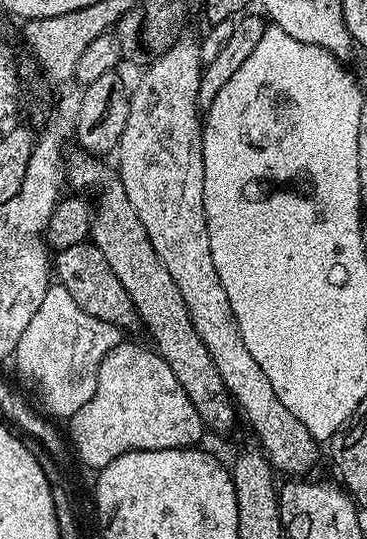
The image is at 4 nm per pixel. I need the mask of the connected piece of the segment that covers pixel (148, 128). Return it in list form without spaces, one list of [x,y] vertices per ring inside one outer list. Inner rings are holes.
[[[182,34],[163,55],[144,69],[141,81],[132,85],[129,94],[129,113],[127,126],[123,126],[123,134],[115,149],[117,156],[116,171],[123,182],[123,190],[127,190],[127,198],[131,198],[131,206],[135,206],[135,214],[139,214],[139,222],[143,222],[143,230],[147,230],[147,238],[151,238],[151,246],[155,246],[155,254],[159,254],[159,262],[167,266],[167,274],[175,278],[175,286],[179,286],[179,294],[187,306],[187,314],[191,318],[191,326],[195,326],[195,334],[207,346],[207,354],[215,362],[215,370],[219,370],[219,378],[223,378],[223,386],[227,386],[233,403],[240,415],[249,419],[253,427],[256,443],[269,458],[278,473],[289,472],[290,477],[297,478],[309,474],[317,464],[317,448],[319,441],[313,437],[311,430],[279,402],[279,394],[275,394],[267,374],[251,358],[247,350],[247,342],[243,342],[243,334],[239,334],[239,322],[231,310],[231,298],[227,298],[227,290],[223,290],[223,282],[219,282],[219,274],[215,274],[215,262],[211,258],[211,238],[207,238],[207,222],[203,210],[203,116],[199,111],[199,88],[203,63],[200,56],[201,45],[188,34]]]

